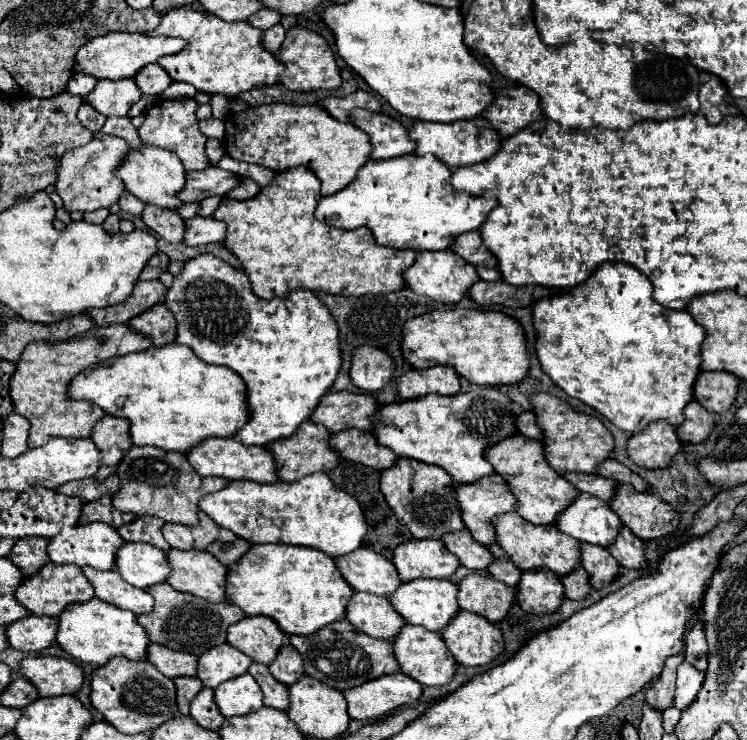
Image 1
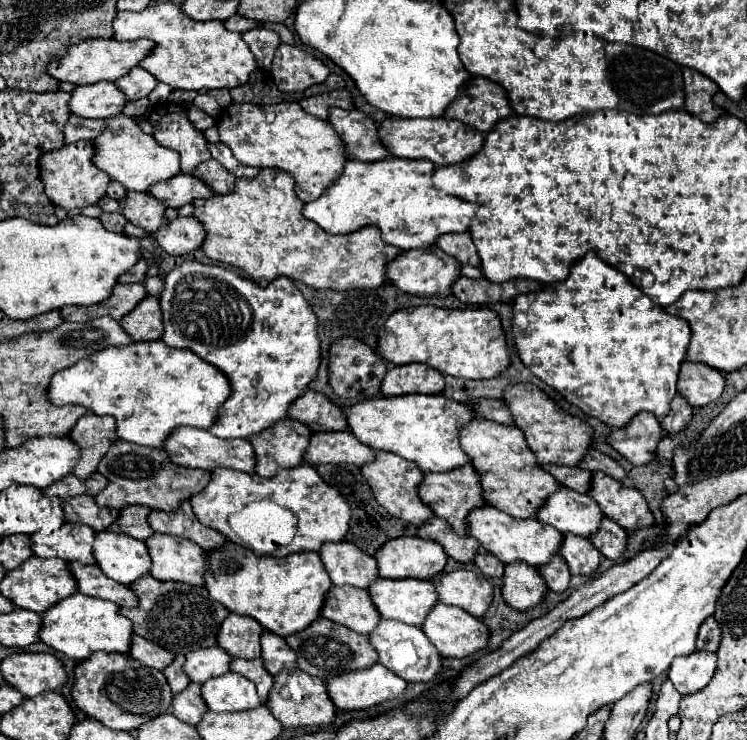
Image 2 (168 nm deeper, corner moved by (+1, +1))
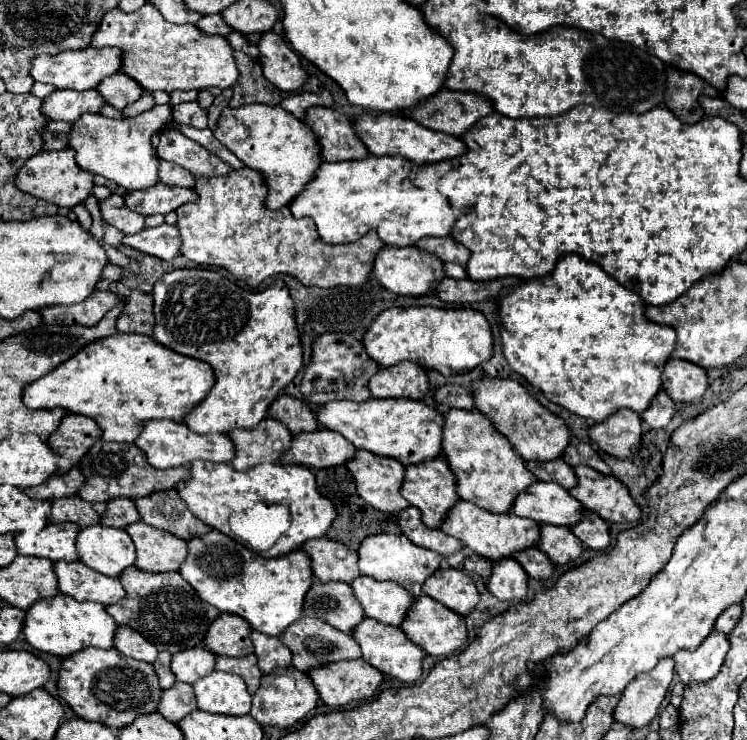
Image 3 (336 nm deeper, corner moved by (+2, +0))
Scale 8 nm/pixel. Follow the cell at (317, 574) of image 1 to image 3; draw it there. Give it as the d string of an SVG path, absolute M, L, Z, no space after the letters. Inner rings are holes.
M210 531L188 541L188 555L178 571L200 595L202 601L220 611L234 613L264 635L282 635L290 623L302 617L304 595L312 585L310 557L298 549L266 559L220 531Z

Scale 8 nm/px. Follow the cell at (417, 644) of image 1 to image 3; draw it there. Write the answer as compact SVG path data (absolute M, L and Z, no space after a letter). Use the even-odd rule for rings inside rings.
M364 617L352 631L352 637L354 641L360 645L362 649L362 659L366 663L370 663L372 667L376 667L380 673L392 677L392 679L398 679L402 683L414 683L420 679L422 675L422 659L424 659L424 653L420 647L416 647L404 633L400 627L392 627L392 625L386 625L386 623L380 623L380 621L374 621L374 619L368 619Z

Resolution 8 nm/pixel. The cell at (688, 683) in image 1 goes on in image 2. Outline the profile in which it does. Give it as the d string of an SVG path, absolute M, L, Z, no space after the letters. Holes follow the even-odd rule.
M689 654L679 656L669 668L669 680L675 684L681 696L695 694L697 690L705 688L709 680L713 678L713 672L717 668L717 656L715 654Z

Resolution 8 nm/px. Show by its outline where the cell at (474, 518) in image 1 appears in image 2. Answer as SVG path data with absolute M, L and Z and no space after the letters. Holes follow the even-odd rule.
M471 464L455 468L451 472L443 472L443 474L427 472L421 486L419 486L419 496L423 502L427 502L427 506L431 506L435 516L445 518L459 536L469 534L469 524L467 524L469 512L487 504L483 498L481 486L479 486L479 474L477 474L477 470L473 470Z

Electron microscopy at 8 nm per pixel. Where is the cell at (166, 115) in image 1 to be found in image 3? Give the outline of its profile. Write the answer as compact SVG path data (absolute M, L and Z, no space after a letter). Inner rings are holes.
M176 129L160 131L158 157L172 161L188 169L198 181L194 191L198 193L198 203L186 203L176 209L182 247L180 253L198 263L222 267L236 279L246 281L250 287L260 285L272 275L292 275L302 285L314 285L322 289L338 285L364 285L372 273L372 261L382 249L376 231L368 231L362 239L346 245L326 245L316 233L316 225L310 217L296 219L288 207L270 211L264 205L266 185L262 175L254 169L240 167L234 169L214 153L206 151L192 139L186 139Z

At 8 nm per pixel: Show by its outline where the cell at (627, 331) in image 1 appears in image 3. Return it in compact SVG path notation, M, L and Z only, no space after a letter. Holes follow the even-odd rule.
M562 255L550 275L528 279L502 291L502 295L498 295L498 315L504 325L500 341L508 365L552 403L594 423L604 421L622 407L636 413L646 411L662 387L660 375L676 343L674 329L644 317L644 301L640 295L624 289L616 279L606 275L602 267L580 255Z

